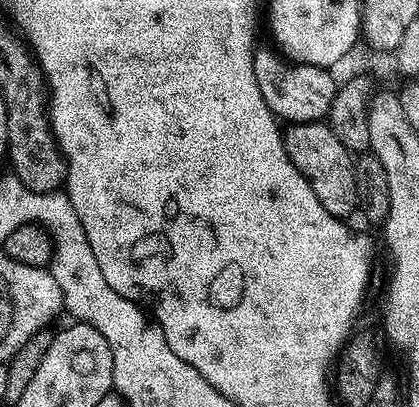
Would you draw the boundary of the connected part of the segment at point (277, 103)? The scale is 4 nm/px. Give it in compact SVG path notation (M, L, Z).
M259 45L254 52L256 84L260 84L260 96L275 118L286 124L295 122L320 122L329 115L334 99L336 81L324 66L309 66L303 62L291 62L277 49Z

